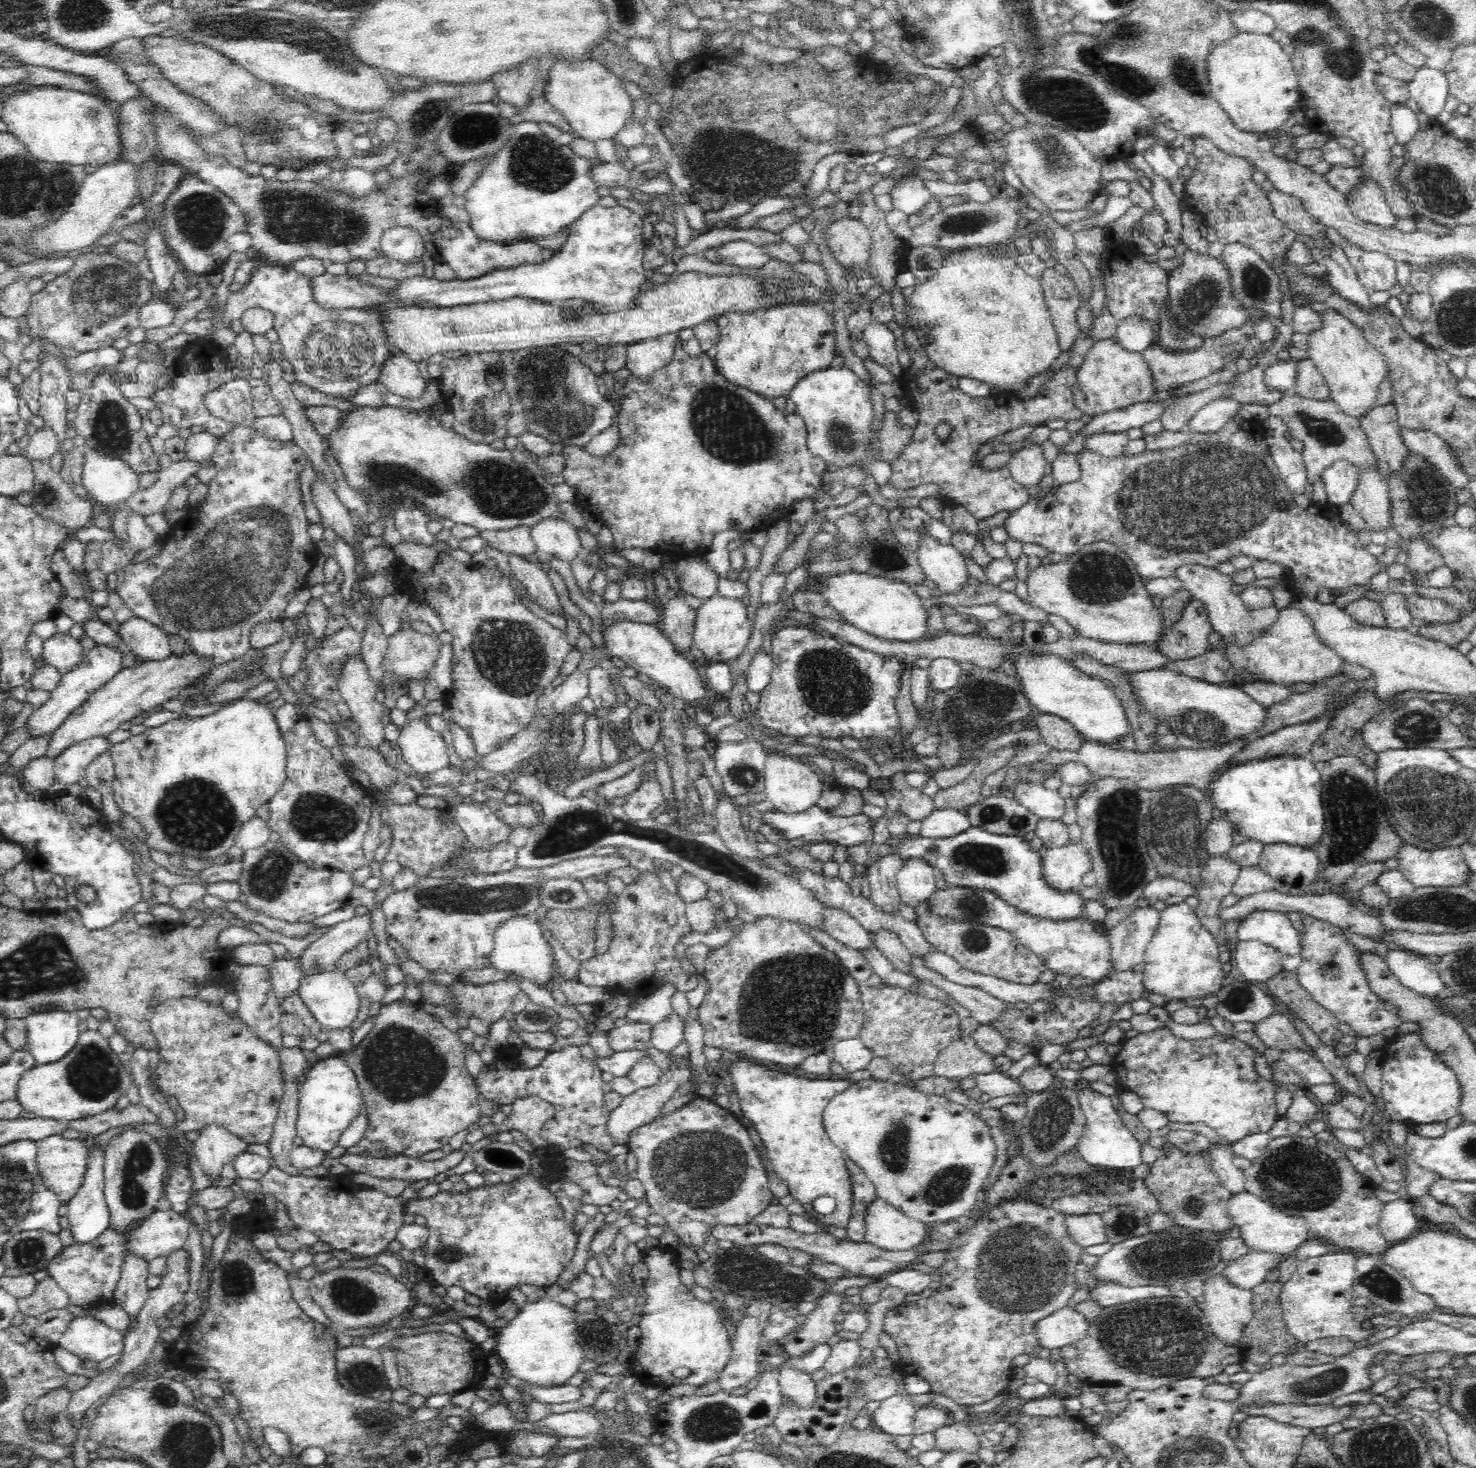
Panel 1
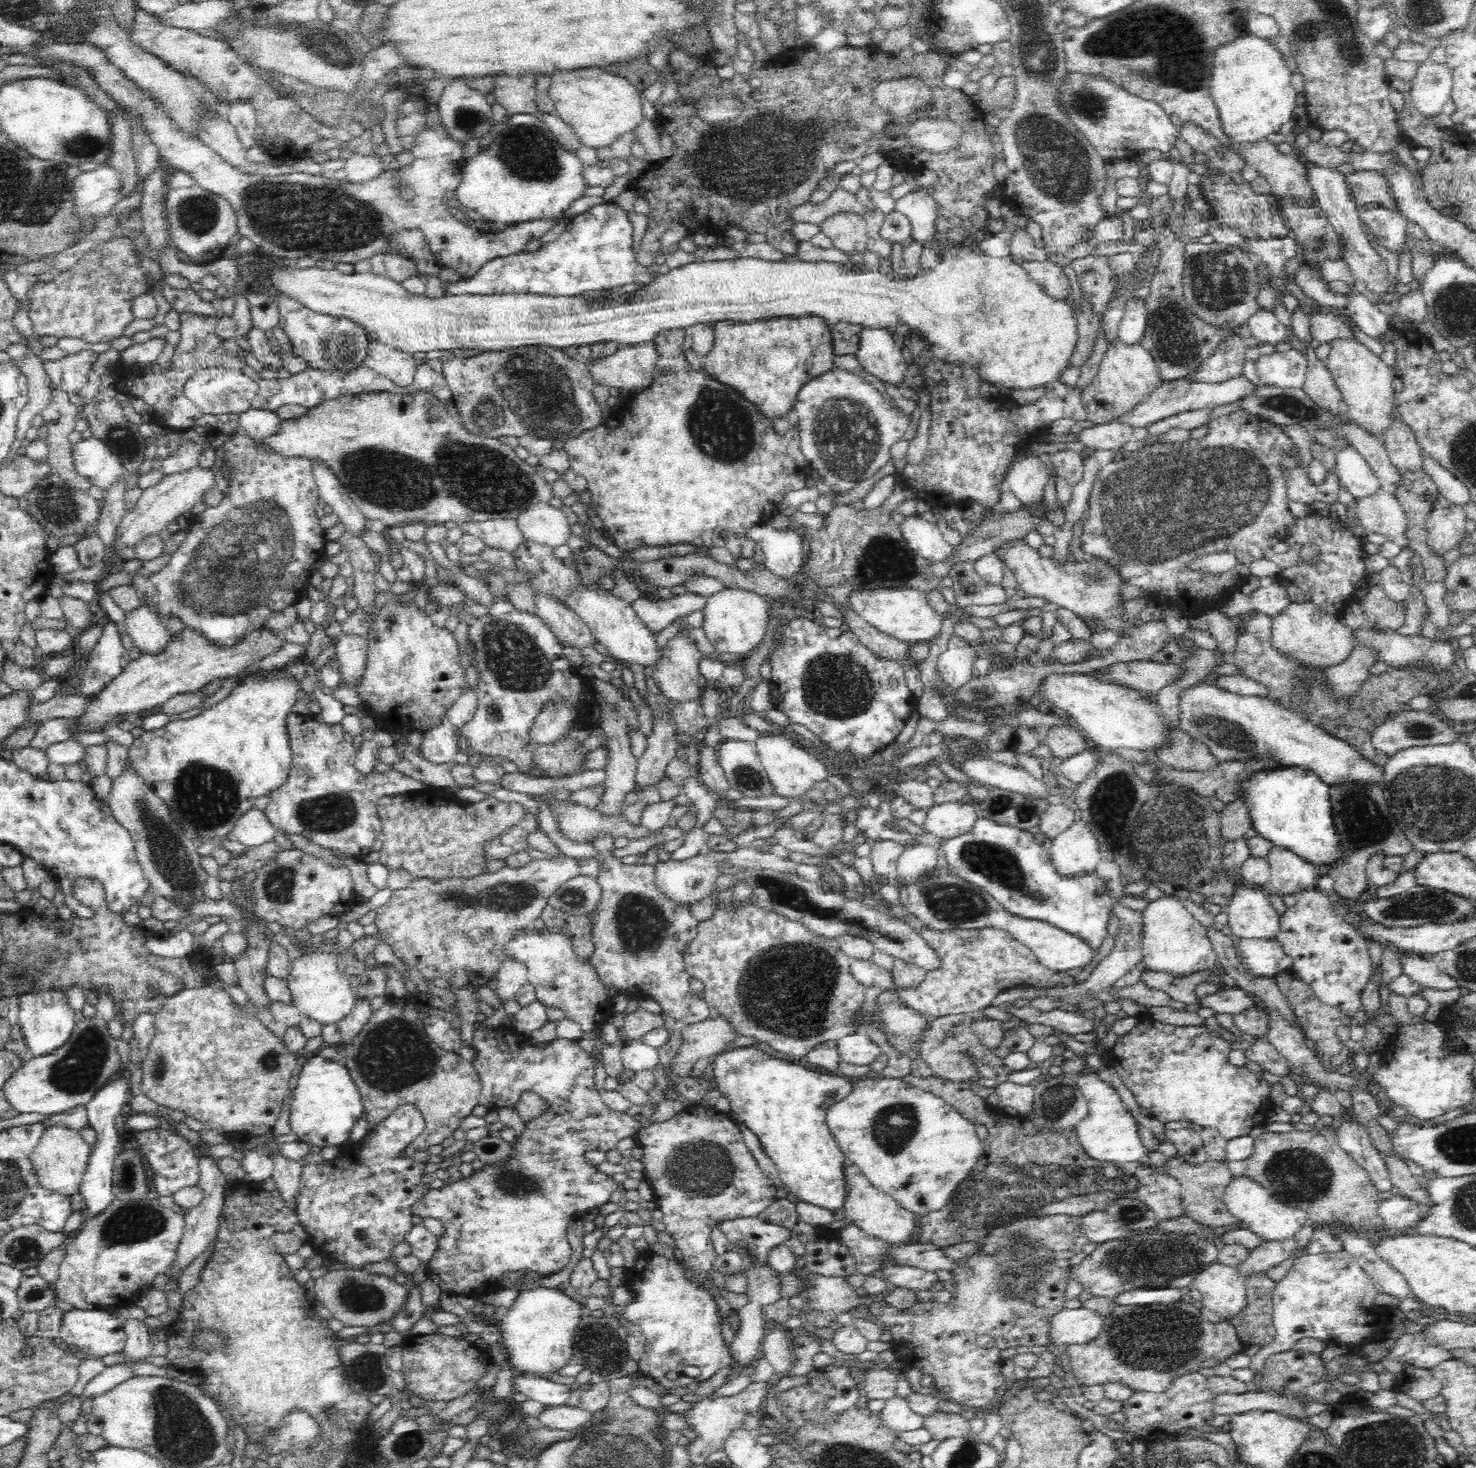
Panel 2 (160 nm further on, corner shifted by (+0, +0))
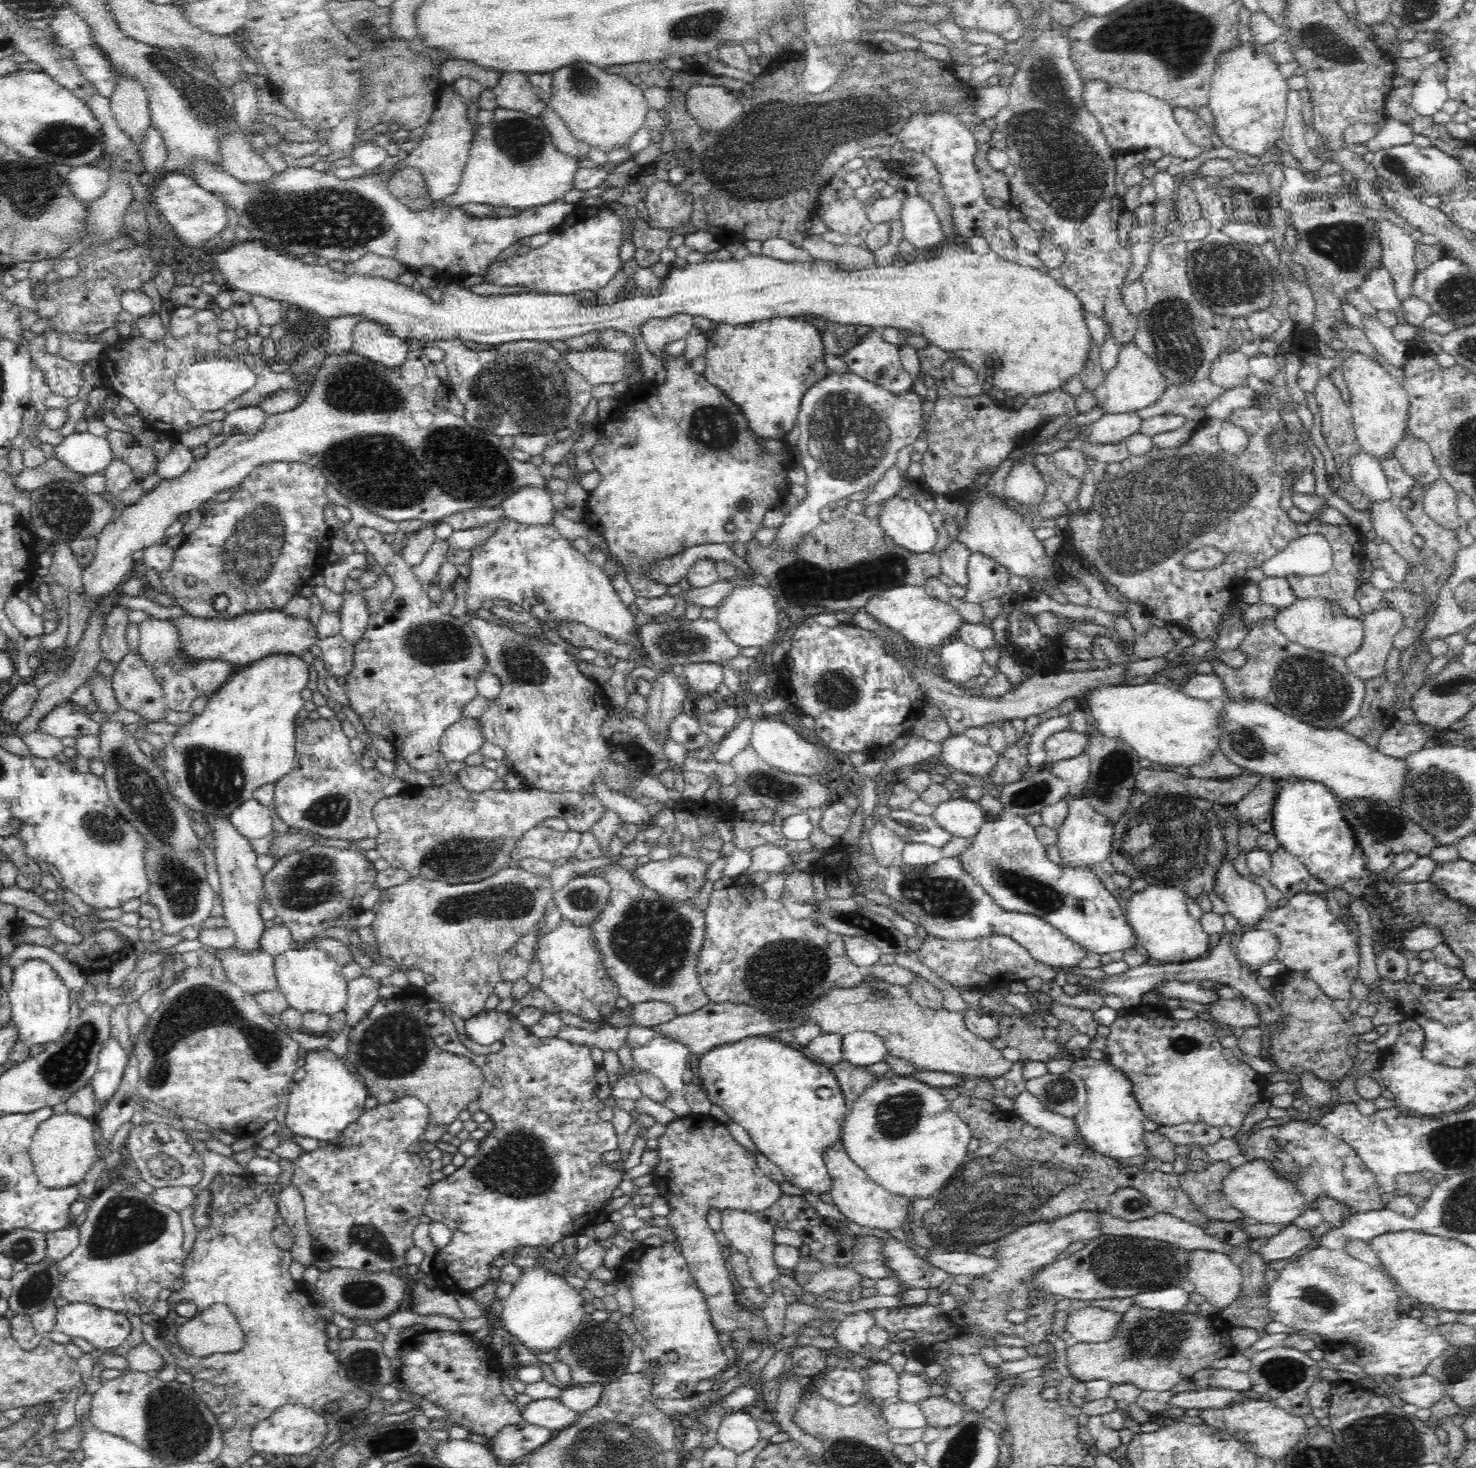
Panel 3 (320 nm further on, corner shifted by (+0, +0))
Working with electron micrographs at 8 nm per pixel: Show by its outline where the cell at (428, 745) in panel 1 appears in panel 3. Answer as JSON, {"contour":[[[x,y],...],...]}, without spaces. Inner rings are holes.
{"contour":[[[462,717],[444,730],[440,736],[439,751],[448,761],[464,763],[470,754],[480,750],[485,743],[478,719]]]}

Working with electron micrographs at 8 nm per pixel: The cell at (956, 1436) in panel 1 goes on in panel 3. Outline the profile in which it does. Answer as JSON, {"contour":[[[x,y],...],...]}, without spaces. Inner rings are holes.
{"contour":[[[930,1396],[928,1400],[920,1402],[927,1420],[927,1426],[944,1430],[958,1422],[962,1422],[964,1411],[960,1405],[952,1402],[946,1396]]]}

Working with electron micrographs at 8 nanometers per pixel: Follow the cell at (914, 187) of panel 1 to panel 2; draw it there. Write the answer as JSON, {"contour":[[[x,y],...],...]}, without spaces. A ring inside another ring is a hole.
{"contour":[[[926,189],[912,191],[906,196],[902,196],[895,200],[895,210],[902,212],[912,219],[912,238],[919,240],[919,242],[932,242],[932,235],[937,230],[935,225],[936,218],[936,203],[935,200],[927,194]]]}

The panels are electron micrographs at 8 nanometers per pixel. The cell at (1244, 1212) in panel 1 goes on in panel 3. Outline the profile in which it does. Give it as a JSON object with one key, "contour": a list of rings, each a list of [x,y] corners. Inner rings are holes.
{"contour":[[[1266,1161],[1246,1162],[1236,1168],[1225,1177],[1222,1194],[1228,1203],[1243,1217],[1256,1220],[1258,1225],[1292,1225],[1308,1210],[1306,1201],[1295,1189],[1291,1182],[1280,1178],[1267,1165]]]}

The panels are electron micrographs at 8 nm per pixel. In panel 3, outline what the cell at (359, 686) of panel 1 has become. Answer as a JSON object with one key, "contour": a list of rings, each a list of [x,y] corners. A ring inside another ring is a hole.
{"contour":[[[361,590],[344,592],[344,602],[340,608],[342,618],[342,628],[340,636],[352,647],[356,647],[367,630],[370,615],[366,609],[366,603],[362,599]]]}

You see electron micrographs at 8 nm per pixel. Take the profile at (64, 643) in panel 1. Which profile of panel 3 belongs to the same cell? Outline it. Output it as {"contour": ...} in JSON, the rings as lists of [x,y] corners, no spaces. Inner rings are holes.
{"contour":[[[18,596],[11,598],[7,603],[5,614],[14,624],[14,627],[26,638],[42,638],[46,635],[44,626],[47,624],[41,616],[32,612],[27,602],[22,601]]]}

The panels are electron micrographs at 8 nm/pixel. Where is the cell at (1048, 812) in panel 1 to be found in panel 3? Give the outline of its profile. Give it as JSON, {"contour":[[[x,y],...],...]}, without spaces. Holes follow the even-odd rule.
{"contour":[[[965,735],[950,736],[942,742],[942,752],[938,757],[954,773],[964,772],[980,781],[989,780],[998,764],[997,752],[988,745],[976,744]]]}

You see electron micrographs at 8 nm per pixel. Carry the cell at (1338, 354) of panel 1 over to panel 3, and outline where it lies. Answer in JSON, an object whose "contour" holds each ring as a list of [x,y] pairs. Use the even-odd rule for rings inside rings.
{"contour":[[[1358,351],[1350,352],[1340,362],[1339,367],[1350,391],[1349,407],[1360,448],[1376,458],[1388,453],[1392,455],[1392,447],[1402,438],[1407,428],[1410,401],[1403,390],[1402,381],[1394,378],[1394,375],[1381,366],[1376,358],[1372,359]]]}

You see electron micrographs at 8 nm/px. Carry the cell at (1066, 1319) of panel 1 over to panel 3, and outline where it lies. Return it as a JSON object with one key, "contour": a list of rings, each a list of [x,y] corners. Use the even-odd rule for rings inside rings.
{"contour":[[[1086,1306],[1067,1314],[1065,1330],[1078,1343],[1107,1341],[1122,1322],[1121,1314]]]}

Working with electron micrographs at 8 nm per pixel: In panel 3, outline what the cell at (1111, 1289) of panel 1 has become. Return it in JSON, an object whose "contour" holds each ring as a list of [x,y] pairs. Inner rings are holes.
{"contour":[[[1169,1286],[1162,1290],[1137,1292],[1130,1297],[1136,1306],[1168,1312],[1185,1310],[1185,1305],[1190,1301],[1188,1291],[1180,1288],[1180,1286]]]}

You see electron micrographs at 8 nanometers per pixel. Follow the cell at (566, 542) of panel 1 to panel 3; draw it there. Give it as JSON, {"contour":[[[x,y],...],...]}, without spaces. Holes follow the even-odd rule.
{"contour":[[[534,486],[524,488],[512,494],[508,500],[502,502],[502,509],[509,520],[526,526],[554,525],[556,506],[547,491]]]}

